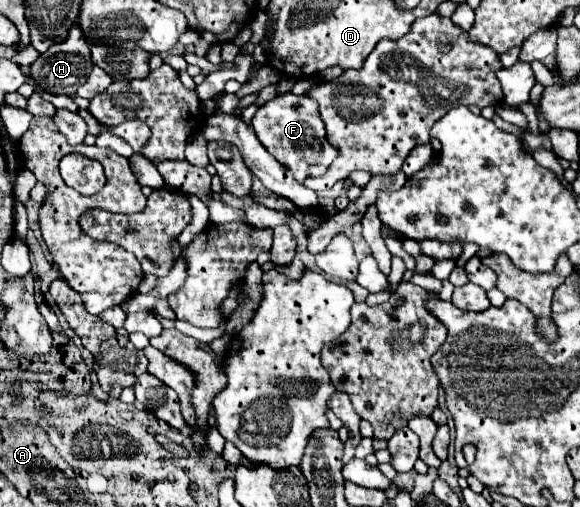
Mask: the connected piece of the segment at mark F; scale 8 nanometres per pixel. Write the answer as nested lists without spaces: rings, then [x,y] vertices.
[[[292,92],[278,96],[256,110],[252,118],[252,128],[264,148],[284,164],[298,182],[304,182],[308,176],[322,176],[332,160],[338,156],[338,150],[332,148],[326,140],[324,122],[320,120],[316,100],[308,96],[296,96]]]

